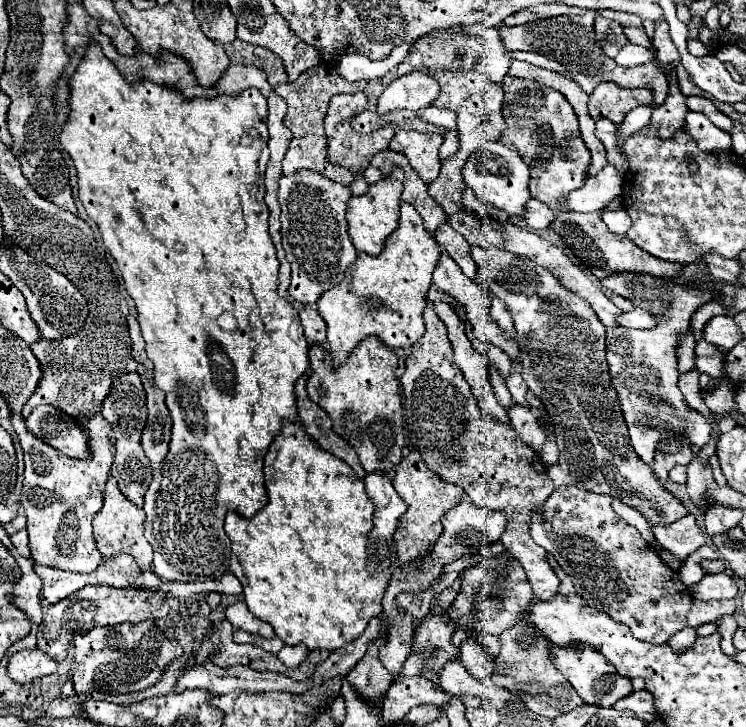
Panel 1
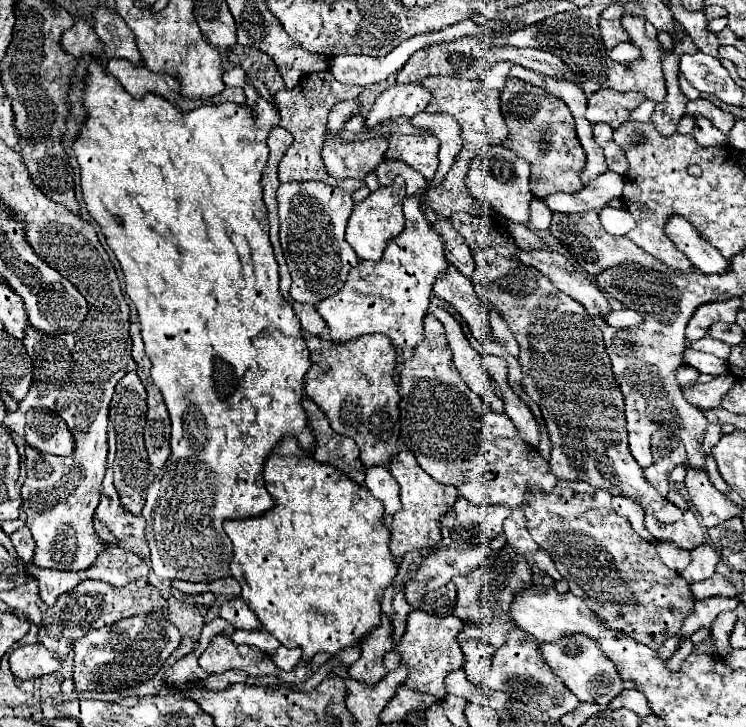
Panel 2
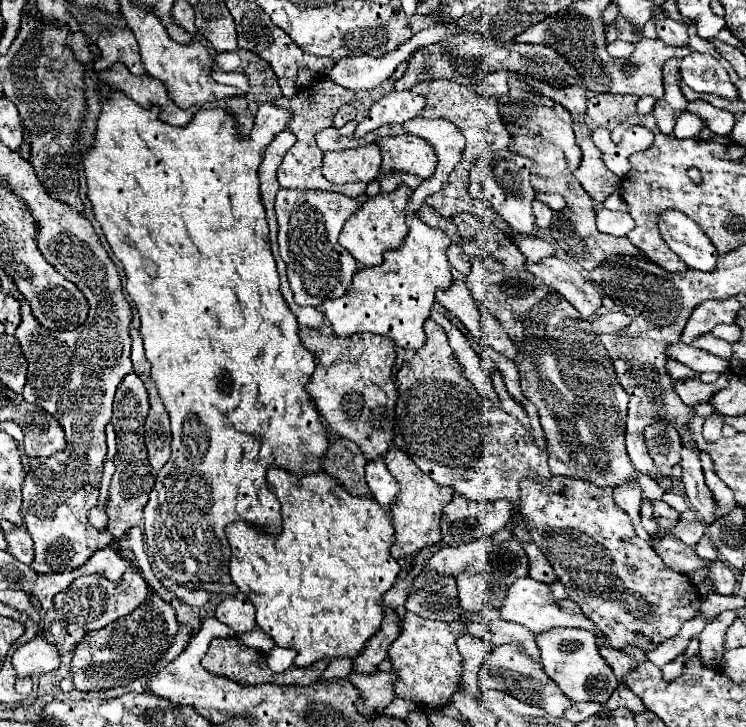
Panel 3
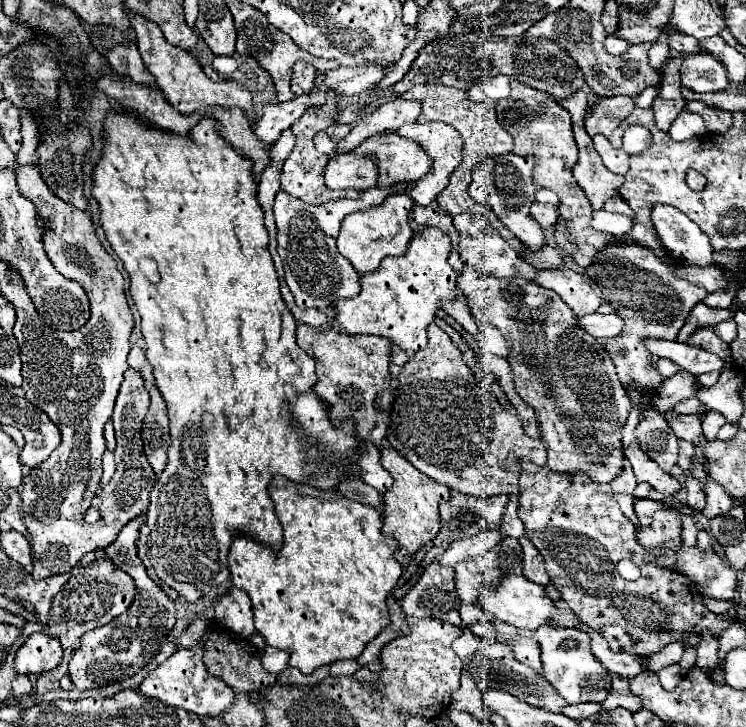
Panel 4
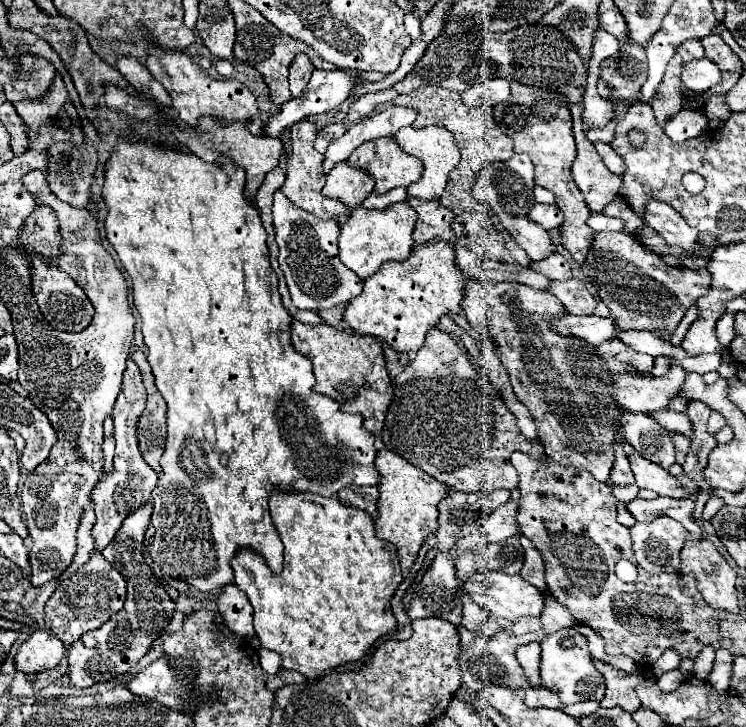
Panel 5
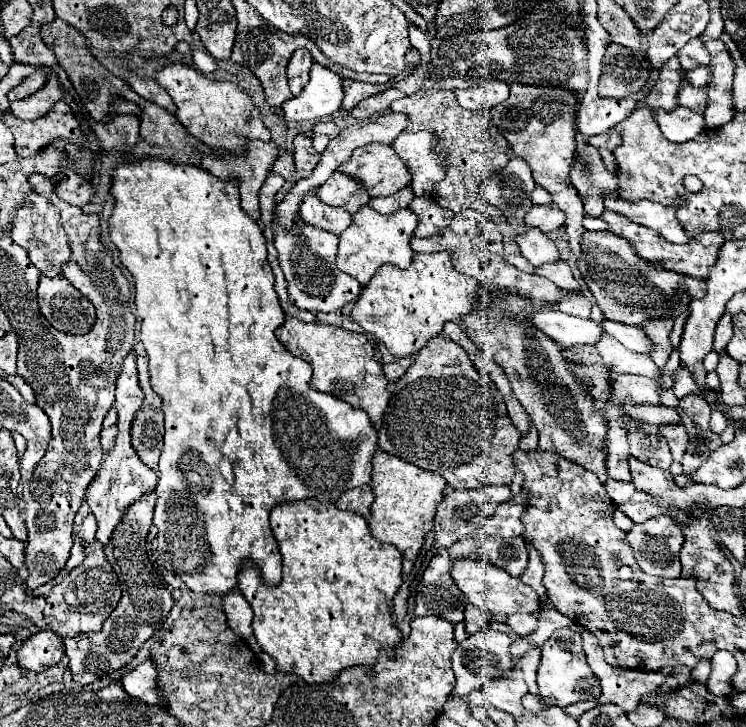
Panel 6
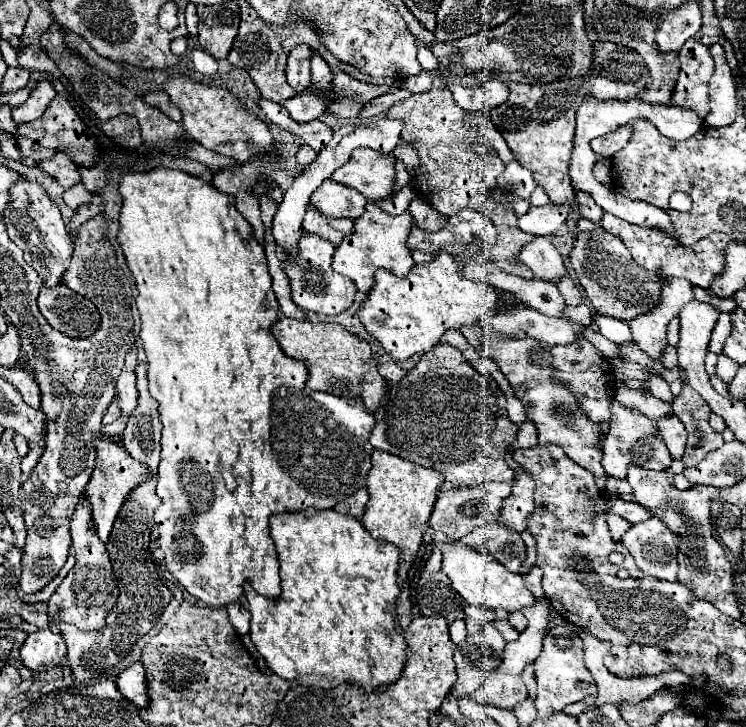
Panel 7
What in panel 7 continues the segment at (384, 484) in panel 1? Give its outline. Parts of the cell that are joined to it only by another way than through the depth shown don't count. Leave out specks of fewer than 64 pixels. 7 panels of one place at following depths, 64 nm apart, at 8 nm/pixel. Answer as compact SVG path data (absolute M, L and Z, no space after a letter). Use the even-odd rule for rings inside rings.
M154 168L144 174L134 174L134 172L124 174L120 182L120 194L124 198L124 204L120 212L118 242L124 250L130 272L136 278L136 286L138 286L136 304L142 316L140 338L144 342L146 356L148 356L150 394L160 404L158 414L162 422L162 438L160 438L162 460L158 466L156 494L162 498L162 504L156 508L154 520L160 530L160 548L164 550L164 564L168 572L186 588L190 596L202 600L204 604L212 608L242 602L244 584L250 584L260 596L276 600L280 596L280 576L278 576L276 548L268 536L270 516L302 512L308 508L330 510L338 502L354 494L358 488L362 488L368 476L368 470L372 466L370 458L374 448L368 440L374 428L374 414L364 408L360 398L340 398L328 392L310 394L310 390L304 384L308 378L308 368L304 366L304 362L288 358L280 350L276 338L270 332L270 326L278 318L278 302L272 290L272 278L268 274L264 248L260 242L252 242L252 238L248 238L248 234L252 232L248 230L248 224L240 218L240 212L236 210L232 198L220 194L218 190L214 190L210 184L206 184L204 180L196 176L190 176L180 170L168 170L168 168Z

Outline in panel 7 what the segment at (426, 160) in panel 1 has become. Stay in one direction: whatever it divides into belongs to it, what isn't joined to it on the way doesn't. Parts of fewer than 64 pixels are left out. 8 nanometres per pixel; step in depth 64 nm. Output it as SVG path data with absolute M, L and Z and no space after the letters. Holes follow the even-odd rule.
M360 148L348 164L332 174L332 180L358 190L366 200L382 200L392 192L394 156L382 156L374 150Z

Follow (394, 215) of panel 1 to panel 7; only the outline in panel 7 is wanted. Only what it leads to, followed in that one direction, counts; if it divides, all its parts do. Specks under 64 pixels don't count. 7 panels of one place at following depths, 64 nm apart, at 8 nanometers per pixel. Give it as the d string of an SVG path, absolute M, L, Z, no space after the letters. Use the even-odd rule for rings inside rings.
M368 202L364 216L354 222L352 238L346 238L336 248L334 260L332 260L332 270L350 278L354 282L356 290L362 294L368 294L372 290L374 274L380 268L392 272L398 278L404 278L410 272L410 268L414 266L410 250L406 248L406 238L408 238L412 224L414 222L412 222L410 214L388 216L384 210L380 210L380 206L377 206L376 202Z

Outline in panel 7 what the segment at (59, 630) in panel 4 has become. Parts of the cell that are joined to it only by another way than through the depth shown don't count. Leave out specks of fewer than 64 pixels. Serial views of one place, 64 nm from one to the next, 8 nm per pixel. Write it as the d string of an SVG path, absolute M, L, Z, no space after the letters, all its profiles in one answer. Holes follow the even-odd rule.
M82 494L80 502L76 504L70 516L70 536L72 536L72 550L76 554L76 564L48 602L48 614L52 620L74 624L80 630L100 630L118 598L116 576L112 574L106 544L98 538L96 530L92 530L90 524L92 524L90 502L88 496Z

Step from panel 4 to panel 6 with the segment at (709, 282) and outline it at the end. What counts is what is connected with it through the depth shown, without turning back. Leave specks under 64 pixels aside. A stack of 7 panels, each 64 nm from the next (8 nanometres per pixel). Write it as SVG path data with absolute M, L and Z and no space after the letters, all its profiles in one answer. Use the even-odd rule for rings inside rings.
M584 232L580 246L582 254L576 260L576 266L582 272L582 278L588 290L592 292L596 304L604 312L604 318L618 320L624 324L640 324L650 318L662 318L670 314L672 306L676 304L674 292L678 284L684 286L690 296L696 290L696 282L698 286L702 284L702 290L706 290L706 282L702 280L668 272L660 266L640 260L628 246L628 242L624 242L624 238L612 232Z

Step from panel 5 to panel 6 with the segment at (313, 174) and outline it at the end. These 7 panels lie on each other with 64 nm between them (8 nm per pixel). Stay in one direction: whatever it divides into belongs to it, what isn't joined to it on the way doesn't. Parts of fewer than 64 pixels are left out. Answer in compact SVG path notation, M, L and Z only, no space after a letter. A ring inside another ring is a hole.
M298 136L294 140L294 164L296 164L296 180L312 174L316 162L320 160L320 154L312 148L312 140L308 136ZM312 190L312 194L308 194L308 198L304 200L304 206L300 206L300 218L306 224L332 232L336 236L340 236L352 224L352 216L348 212L332 210L330 206L324 206L316 198L316 190Z

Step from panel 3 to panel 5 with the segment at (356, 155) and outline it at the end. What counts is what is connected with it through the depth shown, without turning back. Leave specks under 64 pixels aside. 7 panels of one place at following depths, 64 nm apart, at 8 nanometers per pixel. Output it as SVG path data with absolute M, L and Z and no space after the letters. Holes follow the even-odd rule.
M346 162L332 168L322 188L324 196L340 200L350 210L360 206L370 192L372 192L372 178L368 178L368 174L360 174L360 170L352 170Z

